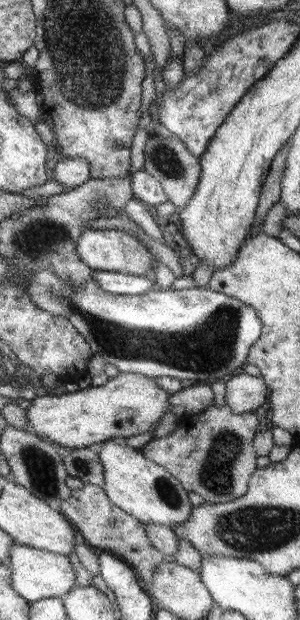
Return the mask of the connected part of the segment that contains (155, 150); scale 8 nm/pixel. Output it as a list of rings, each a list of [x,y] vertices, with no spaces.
[[[151,133],[143,148],[143,170],[149,176],[159,182],[161,189],[167,196],[169,203],[176,210],[181,210],[187,205],[195,191],[201,168],[199,158],[191,156],[184,145],[175,138],[164,138],[163,136]]]

